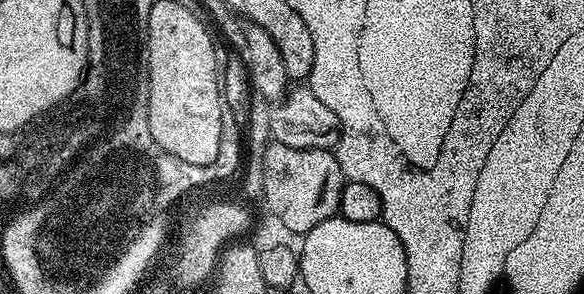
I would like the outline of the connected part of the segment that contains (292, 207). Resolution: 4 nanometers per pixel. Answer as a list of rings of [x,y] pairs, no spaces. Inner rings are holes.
[[[270,143],[265,149],[261,187],[263,201],[273,217],[289,233],[304,235],[319,223],[334,216],[340,207],[345,176],[337,162],[336,152],[328,149],[292,149]]]

